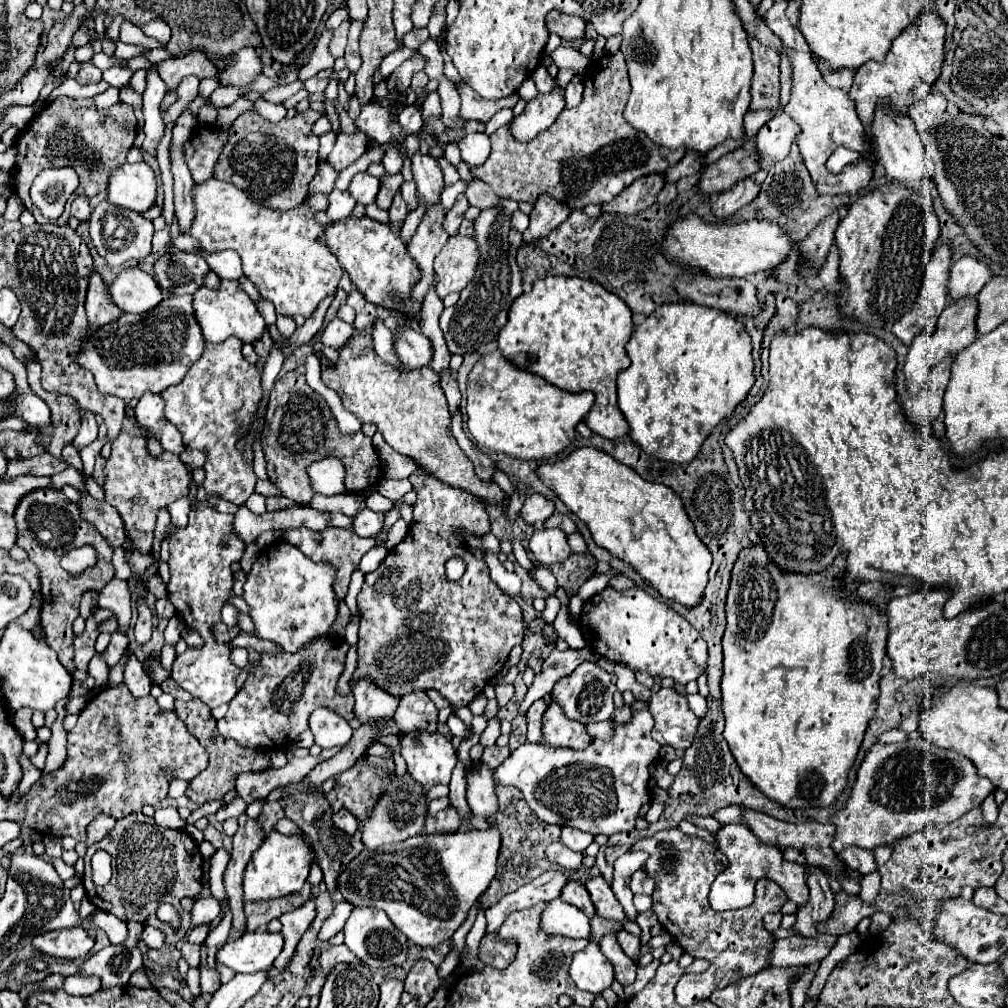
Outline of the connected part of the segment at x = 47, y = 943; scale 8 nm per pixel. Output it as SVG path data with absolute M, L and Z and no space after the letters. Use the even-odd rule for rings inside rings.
M81 926L53 930L33 938L33 948L37 948L39 952L55 958L69 958L69 960L85 958L93 948L93 944L95 944L93 938Z

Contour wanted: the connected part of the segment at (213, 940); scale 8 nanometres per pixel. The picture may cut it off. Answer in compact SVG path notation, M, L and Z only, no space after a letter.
M227 900L221 904L221 908L223 908L223 912L225 912L225 918L223 918L221 924L215 926L215 928L209 932L209 936L205 938L203 946L207 946L207 948L213 948L213 946L217 946L217 944L225 944L225 942L227 942L227 934L229 934L229 928L231 928L231 910L229 910Z

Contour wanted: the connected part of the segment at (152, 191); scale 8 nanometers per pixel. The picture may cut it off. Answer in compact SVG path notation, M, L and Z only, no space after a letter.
M123 164L111 172L109 178L109 202L135 210L145 212L155 204L157 198L157 182L153 170L145 164Z

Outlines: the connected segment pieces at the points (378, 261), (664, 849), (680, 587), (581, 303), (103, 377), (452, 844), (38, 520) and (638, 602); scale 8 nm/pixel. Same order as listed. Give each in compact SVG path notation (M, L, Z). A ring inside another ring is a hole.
M367 216L361 220L345 218L327 226L327 244L367 302L387 310L399 310L409 318L421 316L421 304L413 304L411 300L413 284L421 278L421 270L417 268L417 262L411 260L405 242L389 226Z
M671 828L671 830L661 830L651 838L641 838L635 842L633 850L645 850L651 854L651 858L645 864L645 870L655 878L655 892L653 892L653 912L659 916L659 922L663 926L663 930L667 930L671 934L671 938L693 958L705 958L711 962L711 966L703 972L703 974L685 974L681 976L681 980L677 982L675 988L675 1000L679 1006L691 1006L697 1004L705 998L711 996L713 990L717 988L725 988L733 982L737 982L739 978L757 974L759 970L763 970L765 966L769 966L769 952L773 950L773 936L763 928L763 916L769 912L779 912L781 906L787 902L785 892L779 888L779 884L775 884L773 880L761 878L757 880L755 885L755 899L753 904L749 906L749 912L745 910L729 910L729 912L715 912L709 906L709 888L713 884L713 880L717 878L717 874L721 874L725 870L725 856L721 852L717 852L715 846L707 844L701 838L693 838L683 834L679 828Z
M589 446L577 448L553 464L541 464L537 476L587 524L597 546L629 564L663 598L693 608L701 602L711 568L711 552L695 534L681 498L667 486L643 480L625 464Z
M547 276L513 302L509 322L501 328L497 342L503 356L517 368L539 374L569 392L593 392L593 416L585 416L583 422L595 434L619 440L629 434L629 424L617 408L615 380L631 364L625 352L631 332L631 308L619 296L613 296L593 280Z
M169 296L161 304L157 304L157 308L141 316L121 314L119 320L115 320L113 324L105 324L101 328L89 326L89 338L83 342L81 352L77 352L77 364L81 364L81 368L87 368L93 374L101 394L113 394L123 398L125 402L141 398L145 392L159 394L165 388L179 384L191 364L201 358L205 346L201 328L197 326L197 320L193 316L191 302L193 296Z
M487 826L485 830L477 828L461 828L451 834L417 834L399 844L387 844L377 850L363 850L355 856L337 878L337 890L343 900L349 904L363 908L371 906L383 910L389 920L399 928L413 944L417 946L437 946L443 940L449 940L453 932L467 918L469 908L479 900L479 896L487 890L497 870L497 854L499 854L499 836L497 828Z
M53 488L35 490L35 492L27 494L17 506L15 520L17 520L17 530L19 530L17 546L21 546L29 554L29 558L37 564L39 576L41 576L41 598L43 598L41 628L43 628L45 642L59 654L59 660L69 670L69 674L73 674L75 664L73 664L71 624L79 616L81 596L87 590L101 592L101 588L113 580L113 574L115 574L115 570L111 566L113 548L109 546L107 540L103 540L103 536L97 532L97 528L93 528L93 524L89 524L87 520L81 518L79 506L73 502L67 502L65 494L59 490L53 490ZM83 544L95 546L95 550L99 552L99 558L91 570L83 572L79 578L73 578L67 572L63 572L63 568L59 566L59 560L65 552L77 548L77 546L83 546Z
M607 588L607 590L599 592L597 596L593 596L591 600L585 602L579 626L583 630L587 644L597 654L601 654L613 662L621 662L631 670L647 670L651 676L659 674L661 678L669 676L681 684L687 684L689 680L697 680L707 670L709 654L707 654L705 640L701 640L701 634L683 616L679 616L675 610L671 610L667 604L655 600L651 594L647 594L639 588L631 588L625 592L615 592L615 590Z

